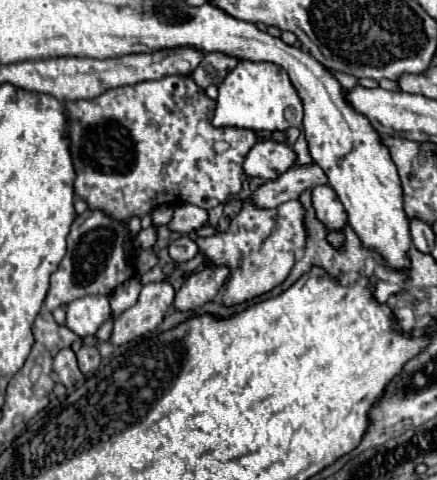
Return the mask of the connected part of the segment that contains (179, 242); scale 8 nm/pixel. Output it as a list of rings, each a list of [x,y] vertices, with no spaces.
[[[180,236],[168,246],[168,254],[174,262],[188,262],[198,254],[198,246],[188,236]]]

